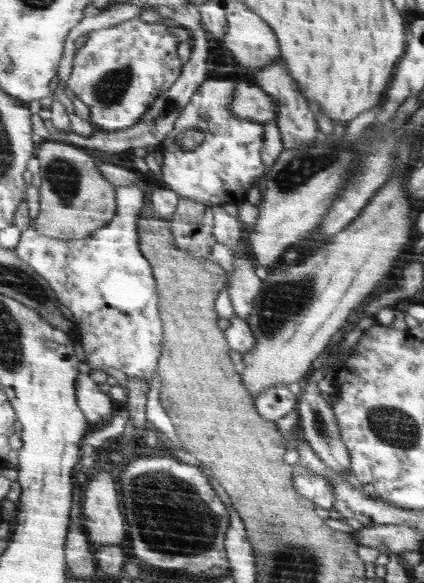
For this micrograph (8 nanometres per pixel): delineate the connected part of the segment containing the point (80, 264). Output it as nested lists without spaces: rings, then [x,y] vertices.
[[[29,185],[28,204],[30,207],[30,228],[22,233],[22,237],[16,247],[19,257],[34,267],[43,277],[49,280],[53,289],[57,292],[60,302],[68,307],[75,315],[76,335],[84,346],[87,356],[86,370],[115,368],[123,371],[129,378],[143,378],[147,386],[151,386],[151,371],[157,365],[157,357],[161,355],[161,319],[157,305],[157,290],[155,279],[151,273],[151,262],[140,249],[139,222],[143,215],[148,194],[137,185],[119,187],[116,191],[116,201],[121,201],[121,207],[117,209],[113,222],[104,229],[95,232],[87,239],[62,240],[39,232],[37,219],[42,213],[42,197],[40,187]]]

